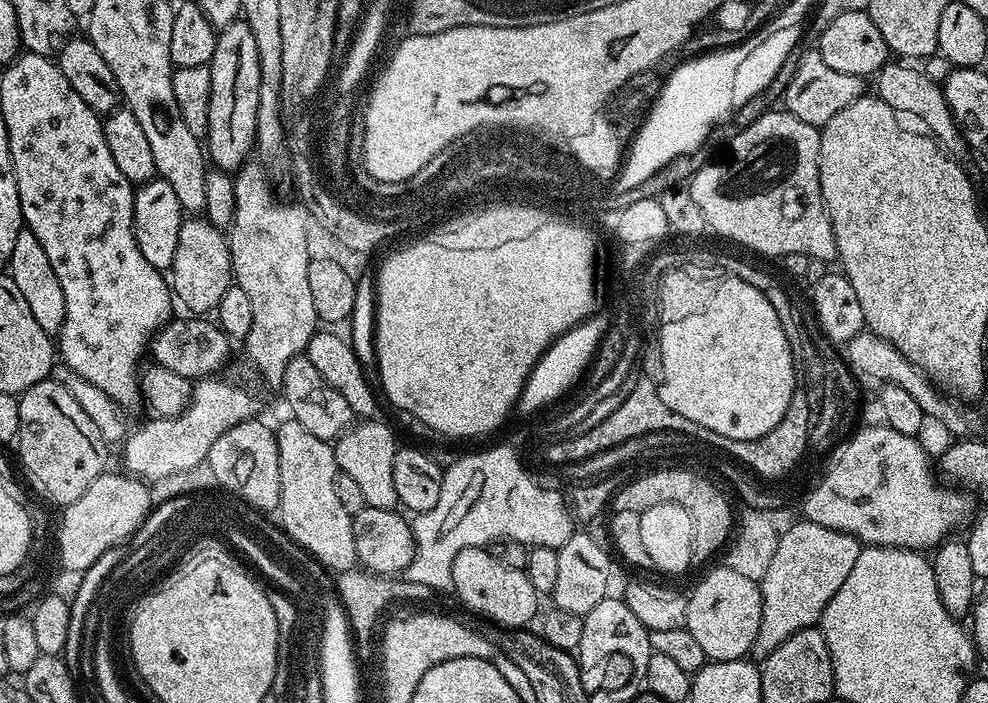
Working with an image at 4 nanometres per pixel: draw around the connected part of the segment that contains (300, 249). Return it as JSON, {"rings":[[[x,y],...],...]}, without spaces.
{"rings":[[[245,163],[234,176],[234,218],[232,227],[227,229],[232,274],[234,282],[242,286],[242,291],[250,297],[254,313],[254,326],[242,342],[242,348],[248,360],[260,371],[260,376],[273,390],[279,389],[282,374],[286,374],[286,365],[294,357],[307,349],[310,338],[318,330],[314,298],[310,295],[310,266],[307,254],[307,238],[310,217],[307,208],[299,202],[283,204],[272,197],[272,184],[268,181],[268,172],[260,164]]]}

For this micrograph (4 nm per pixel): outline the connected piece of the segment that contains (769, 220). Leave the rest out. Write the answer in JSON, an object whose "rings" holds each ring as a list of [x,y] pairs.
{"rings":[[[773,110],[758,118],[754,126],[746,126],[735,134],[728,160],[721,164],[705,163],[698,174],[690,177],[692,197],[702,209],[705,225],[718,235],[764,256],[783,258],[804,252],[810,260],[835,261],[836,239],[820,189],[820,129],[794,118],[794,114],[786,110]]]}

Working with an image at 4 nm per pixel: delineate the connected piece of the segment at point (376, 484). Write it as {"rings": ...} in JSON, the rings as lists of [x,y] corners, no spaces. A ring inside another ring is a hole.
{"rings":[[[380,418],[353,423],[347,432],[336,437],[334,447],[337,469],[354,478],[354,483],[362,490],[362,498],[367,507],[395,509],[399,505],[400,499],[394,490],[394,454],[398,441]]]}

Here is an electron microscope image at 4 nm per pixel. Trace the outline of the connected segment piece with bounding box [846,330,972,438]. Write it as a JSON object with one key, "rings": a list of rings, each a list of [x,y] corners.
{"rings":[[[865,330],[858,333],[853,340],[848,341],[846,351],[848,351],[846,363],[857,377],[869,376],[872,380],[880,380],[881,385],[902,386],[902,390],[906,390],[906,394],[910,394],[910,398],[914,398],[914,402],[922,406],[925,414],[931,419],[933,416],[934,419],[941,420],[950,431],[957,432],[955,434],[957,437],[964,438],[971,433],[968,431],[972,428],[972,416],[966,409],[959,408],[964,406],[953,402],[947,395],[941,394],[936,385],[925,376],[923,370],[911,364],[897,348],[890,346],[890,342]]]}

